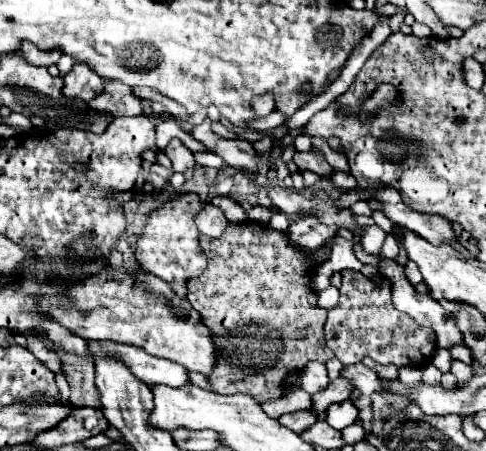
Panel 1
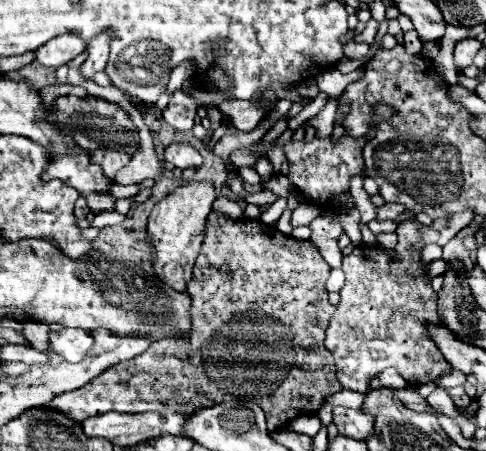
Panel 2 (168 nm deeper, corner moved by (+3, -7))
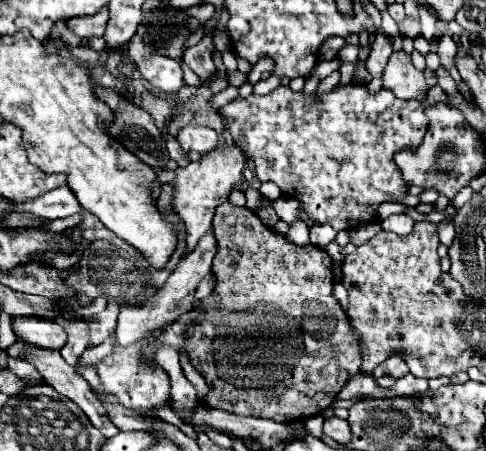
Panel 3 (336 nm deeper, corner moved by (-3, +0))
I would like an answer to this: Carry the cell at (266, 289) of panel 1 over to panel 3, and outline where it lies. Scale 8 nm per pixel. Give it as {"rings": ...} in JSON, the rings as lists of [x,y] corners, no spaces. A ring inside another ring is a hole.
{"rings":[[[230,201],[222,203],[218,209],[216,209],[216,215],[214,215],[214,235],[216,235],[216,241],[218,241],[218,253],[214,257],[214,263],[212,263],[212,273],[216,277],[216,289],[214,293],[210,295],[210,299],[202,301],[198,309],[190,311],[188,315],[180,317],[176,325],[170,325],[166,327],[162,333],[158,333],[154,337],[154,341],[150,345],[146,345],[142,349],[142,355],[148,359],[148,361],[154,361],[154,353],[158,349],[158,345],[162,343],[168,343],[176,349],[182,349],[192,365],[196,367],[196,371],[206,379],[208,387],[210,387],[210,393],[206,397],[206,403],[212,407],[212,409],[224,409],[228,413],[238,413],[238,415],[254,415],[254,417],[268,417],[268,415],[278,415],[278,419],[272,419],[272,421],[278,421],[278,423],[294,423],[294,421],[306,421],[308,417],[312,415],[318,415],[322,413],[324,409],[328,409],[336,395],[340,393],[340,389],[344,387],[344,383],[354,377],[358,371],[360,371],[360,363],[362,363],[362,355],[360,355],[360,337],[358,333],[352,329],[350,325],[350,319],[348,315],[344,313],[344,309],[340,307],[340,303],[336,301],[336,297],[332,295],[332,287],[334,287],[334,275],[332,275],[332,259],[330,255],[322,249],[322,247],[316,247],[316,245],[306,245],[306,247],[298,247],[298,245],[292,245],[290,241],[286,241],[282,235],[274,233],[270,227],[262,225],[262,221],[246,207],[236,207],[232,205]],[[198,313],[204,313],[204,321],[194,325],[194,317],[198,317]]]}

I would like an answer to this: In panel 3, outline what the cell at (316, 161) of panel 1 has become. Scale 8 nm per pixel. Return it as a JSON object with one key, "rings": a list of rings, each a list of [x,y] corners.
{"rings":[[[348,83],[348,85],[344,85],[344,87],[336,87],[336,89],[328,91],[328,93],[324,93],[322,97],[316,97],[316,93],[304,95],[304,91],[292,91],[290,87],[280,85],[278,89],[270,91],[268,95],[254,95],[254,93],[252,93],[252,95],[246,97],[246,99],[244,99],[244,97],[236,97],[236,99],[232,99],[230,103],[226,103],[218,113],[220,113],[220,117],[226,121],[226,129],[230,131],[234,143],[238,143],[238,145],[246,151],[246,155],[254,161],[254,173],[256,173],[256,177],[258,177],[262,183],[264,183],[264,181],[272,181],[272,183],[276,183],[288,197],[300,201],[300,203],[302,203],[302,209],[308,213],[308,217],[310,217],[316,225],[330,225],[330,227],[334,227],[334,231],[342,231],[342,229],[352,229],[352,227],[356,227],[356,225],[364,225],[364,223],[374,223],[374,221],[378,221],[378,205],[380,205],[380,203],[398,201],[398,199],[404,199],[404,197],[408,195],[410,185],[402,179],[402,173],[400,173],[398,165],[394,163],[394,153],[398,153],[398,151],[402,151],[402,149],[416,149],[416,147],[422,143],[422,139],[424,139],[424,135],[426,135],[426,129],[428,129],[428,117],[426,117],[424,109],[426,109],[426,105],[430,107],[430,105],[434,105],[434,103],[448,103],[448,101],[440,99],[440,95],[438,95],[436,91],[432,91],[432,89],[428,89],[426,101],[422,103],[422,101],[402,101],[402,99],[396,99],[390,89],[380,89],[378,93],[370,93],[364,83]]]}

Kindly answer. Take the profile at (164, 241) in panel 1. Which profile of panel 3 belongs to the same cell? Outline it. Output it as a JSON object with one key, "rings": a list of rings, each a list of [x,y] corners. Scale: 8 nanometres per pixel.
{"rings":[[[216,147],[200,157],[200,161],[190,163],[188,167],[177,168],[175,171],[162,171],[157,179],[160,182],[171,182],[174,190],[174,209],[180,215],[180,219],[186,225],[186,251],[194,249],[194,245],[200,241],[200,237],[212,227],[214,211],[220,203],[228,201],[230,191],[234,185],[242,181],[242,169],[244,169],[246,153],[238,147]]]}

